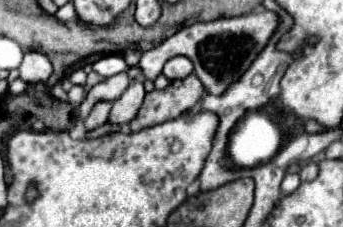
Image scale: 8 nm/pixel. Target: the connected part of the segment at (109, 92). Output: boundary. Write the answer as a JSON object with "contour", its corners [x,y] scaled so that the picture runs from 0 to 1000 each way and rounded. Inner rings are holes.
{"contour":[[[364,317],[359,326],[335,326],[335,335],[312,344],[312,352],[300,352],[300,361],[289,361],[283,379],[271,379],[259,396],[254,432],[224,476],[224,511],[230,520],[248,520],[265,493],[265,476],[271,476],[271,458],[283,441],[335,441],[335,432],[347,432],[353,405],[370,388],[370,370],[376,370],[376,344],[370,344]]]}

